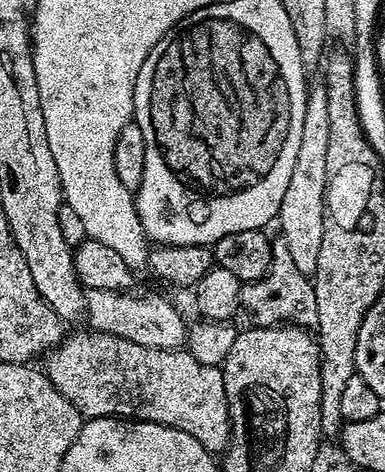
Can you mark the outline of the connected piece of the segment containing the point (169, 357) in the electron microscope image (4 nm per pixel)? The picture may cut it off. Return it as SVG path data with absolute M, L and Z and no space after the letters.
M87 332L76 333L73 337L72 334L65 336L46 357L46 372L50 383L54 383L54 387L62 391L66 399L70 399L70 403L74 403L81 418L123 417L137 421L157 421L159 425L174 427L178 431L186 431L186 435L194 435L194 439L198 439L198 443L202 443L208 453L223 454L232 439L232 424L221 368L198 363L194 355L183 348L142 347L109 333Z

